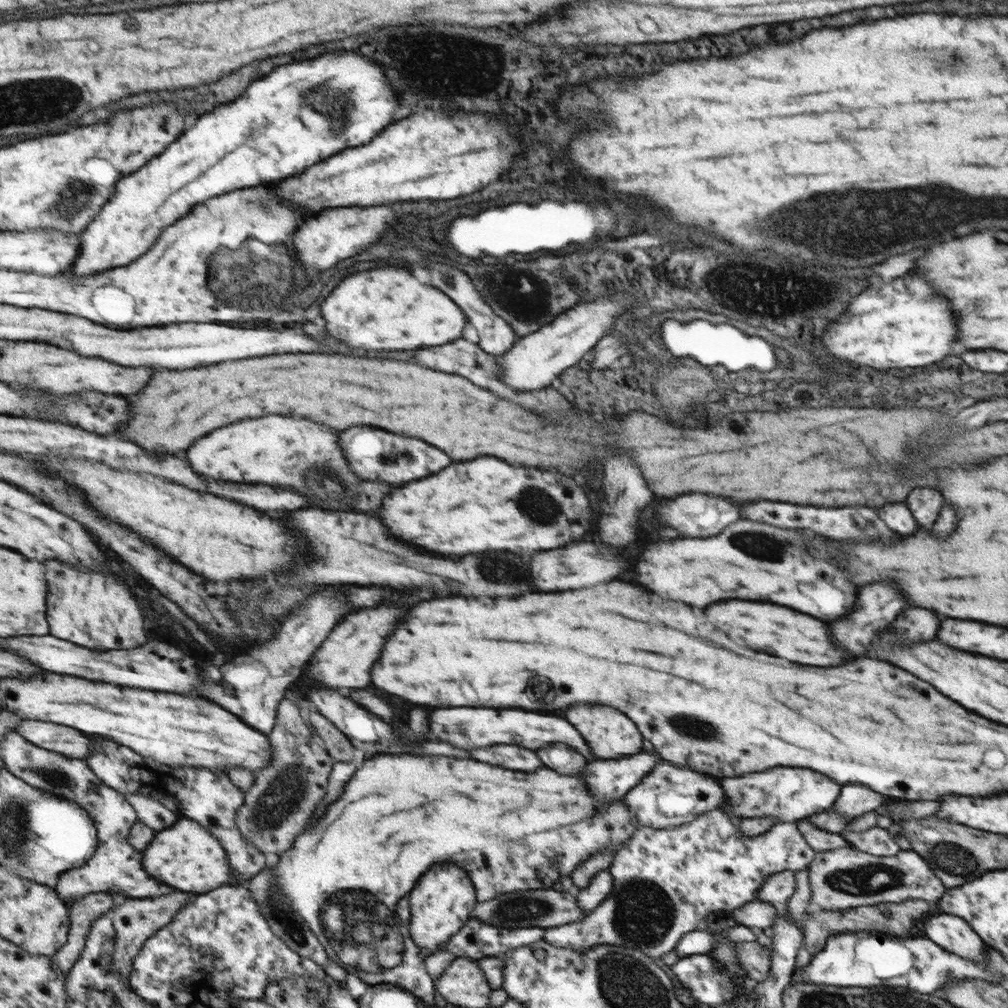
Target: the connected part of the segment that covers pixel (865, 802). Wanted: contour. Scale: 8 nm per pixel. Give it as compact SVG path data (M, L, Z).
M863 784L841 786L840 792L841 798L836 799L833 810L847 820L852 820L869 811L881 811L883 807L881 794L869 790L869 787L863 786Z

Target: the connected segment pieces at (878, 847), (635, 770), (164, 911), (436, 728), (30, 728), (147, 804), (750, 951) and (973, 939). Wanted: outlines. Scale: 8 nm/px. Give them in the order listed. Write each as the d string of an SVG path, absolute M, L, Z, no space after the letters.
M869 827L865 832L841 832L848 846L853 846L861 852L873 856L893 856L899 851L897 844L887 834L885 829Z
M637 751L635 755L625 755L619 760L593 760L585 766L585 784L589 792L597 801L611 803L615 799L621 799L622 796L632 787L635 786L657 762L661 760L657 751Z
M177 890L172 895L149 897L146 899L133 899L127 898L125 902L114 907L110 915L116 928L115 943L117 943L117 950L113 952L113 960L115 965L118 967L119 974L122 974L122 978L128 982L129 971L133 966L133 958L139 954L139 950L144 947L145 942L151 939L157 931L167 926L176 918L177 913L181 911L181 907L185 907L191 899L190 895L186 892Z
M439 708L431 712L429 730L433 736L437 736L443 742L449 742L451 746L469 750L489 744L517 744L529 750L537 750L551 742L563 742L569 748L573 748L577 754L581 754L587 762L593 760L585 740L573 730L569 722L557 716L545 716L535 712L523 712L523 710L493 710L493 708Z
M25 720L21 724L21 728L17 729L17 732L21 732L21 736L25 736L29 742L33 744L41 744L41 748L53 748L55 752L61 752L65 756L71 756L71 758L88 760L89 752L91 752L91 740L81 732L77 732L77 728L69 728L69 726L59 726L59 724L53 724L53 722L39 722L39 720Z
M128 794L128 801L136 808L139 821L151 828L155 833L165 830L179 821L177 812L171 812L163 802L153 796Z
M737 942L737 961L746 972L751 983L761 983L768 978L771 946L760 946L757 942Z
M949 913L927 916L920 924L920 935L936 942L942 949L957 953L967 960L983 961L988 946L961 917Z

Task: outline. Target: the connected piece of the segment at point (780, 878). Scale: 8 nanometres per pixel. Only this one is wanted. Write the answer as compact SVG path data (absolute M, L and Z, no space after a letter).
M794 871L776 872L766 880L764 886L761 886L757 893L757 901L771 904L777 913L786 909L787 899L795 890Z

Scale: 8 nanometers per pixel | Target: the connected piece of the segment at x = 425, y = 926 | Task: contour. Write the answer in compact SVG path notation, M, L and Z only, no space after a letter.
M437 864L437 868L429 868L421 880L417 880L417 888L409 892L408 904L410 908L407 933L411 932L412 941L423 948L427 954L433 954L444 948L444 944L463 926L476 904L476 890L467 872L461 868Z

